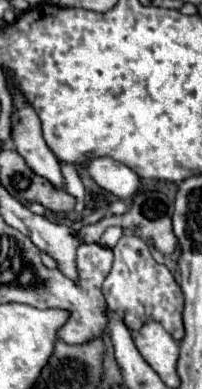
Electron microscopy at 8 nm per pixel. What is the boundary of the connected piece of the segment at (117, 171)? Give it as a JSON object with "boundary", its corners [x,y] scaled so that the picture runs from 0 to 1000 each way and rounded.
{"boundary":[[[545,404],[455,409],[436,419],[436,445],[515,491],[614,517],[653,512],[663,496],[693,486],[693,455],[653,434]]]}

